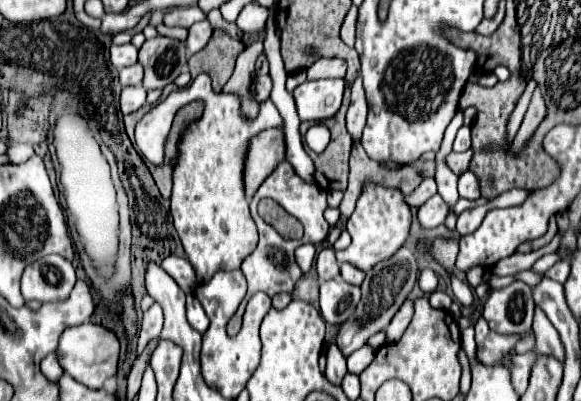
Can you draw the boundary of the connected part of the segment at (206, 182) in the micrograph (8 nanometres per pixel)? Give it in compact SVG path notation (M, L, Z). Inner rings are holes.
M217 93L215 97L201 99L205 103L203 117L191 131L187 131L187 139L183 139L183 147L179 147L179 161L175 165L175 175L173 175L173 195L171 195L171 215L173 215L173 225L177 229L177 235L183 243L185 255L189 263L193 265L199 283L207 283L215 271L225 269L233 271L239 269L241 261L255 249L257 243L257 227L251 219L249 213L249 203L243 195L243 159L245 159L245 149L247 149L247 139L251 135L257 135L259 131L271 129L271 127L281 127L283 119L277 111L277 107L271 101L263 101L257 119L247 121L239 113L239 97L235 95L225 95Z

